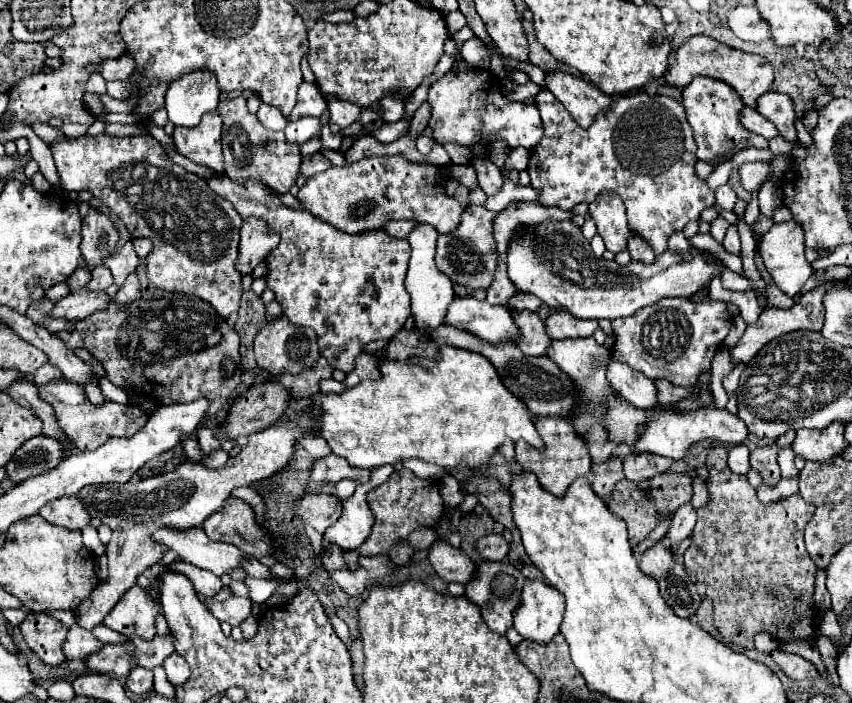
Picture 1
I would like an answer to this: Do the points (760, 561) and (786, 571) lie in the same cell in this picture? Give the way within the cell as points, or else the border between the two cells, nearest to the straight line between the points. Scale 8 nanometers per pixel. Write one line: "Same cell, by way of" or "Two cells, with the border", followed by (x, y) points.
Same cell, by way of (770, 574)

